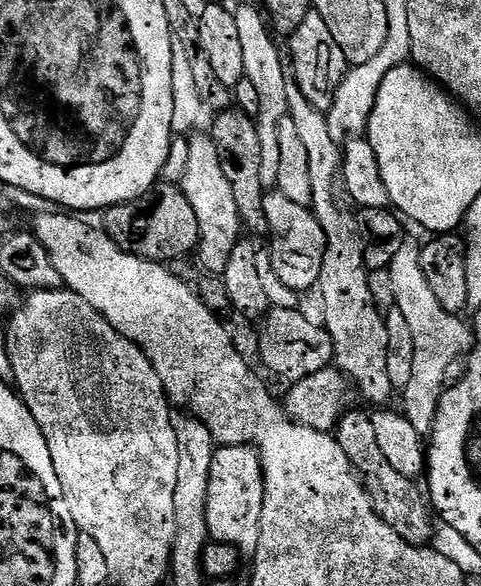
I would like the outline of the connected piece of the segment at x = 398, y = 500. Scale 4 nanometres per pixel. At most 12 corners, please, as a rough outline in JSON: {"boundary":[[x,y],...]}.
{"boundary":[[372,414],[334,431],[382,520],[415,546],[437,523],[425,491],[386,461]]}

